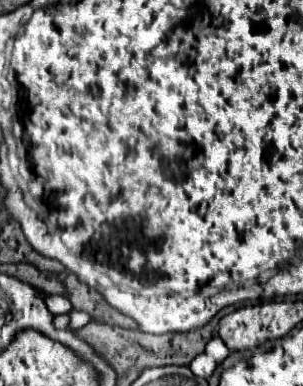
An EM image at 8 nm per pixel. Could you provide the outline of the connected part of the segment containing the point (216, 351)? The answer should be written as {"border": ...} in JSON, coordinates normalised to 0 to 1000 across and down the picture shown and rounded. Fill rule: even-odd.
{"border":[[[710,868],[710,873],[683,889],[683,899],[677,899],[677,920],[696,925],[703,935],[729,940],[729,935],[756,920],[756,904],[749,904],[749,899],[729,889],[729,878]]]}

